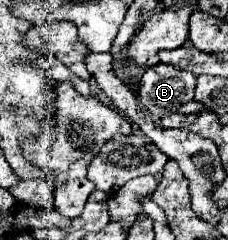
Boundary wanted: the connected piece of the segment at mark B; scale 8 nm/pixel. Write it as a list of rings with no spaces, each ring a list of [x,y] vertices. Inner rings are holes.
[[[154,65],[142,75],[138,101],[152,113],[154,119],[176,113],[184,103],[194,99],[196,77],[188,71],[178,71],[170,65]]]

